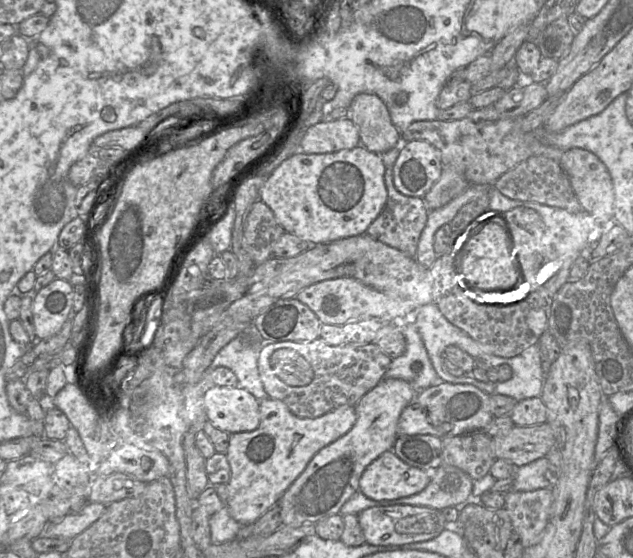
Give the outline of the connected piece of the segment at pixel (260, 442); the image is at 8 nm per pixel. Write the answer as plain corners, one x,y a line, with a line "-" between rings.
266,396
259,400
260,423
252,431
230,433
226,456
230,465
231,477
228,482
229,497
227,509
230,516
242,525
254,522
269,508
277,504
283,493
304,471
313,456
325,446
347,433
356,421
354,405
342,405
320,416
299,417
278,399

